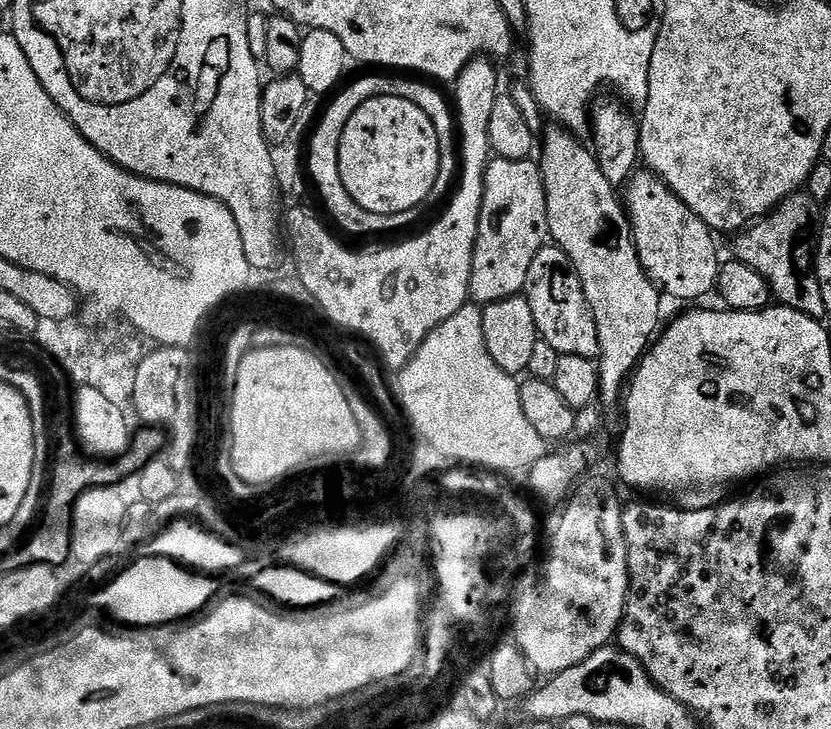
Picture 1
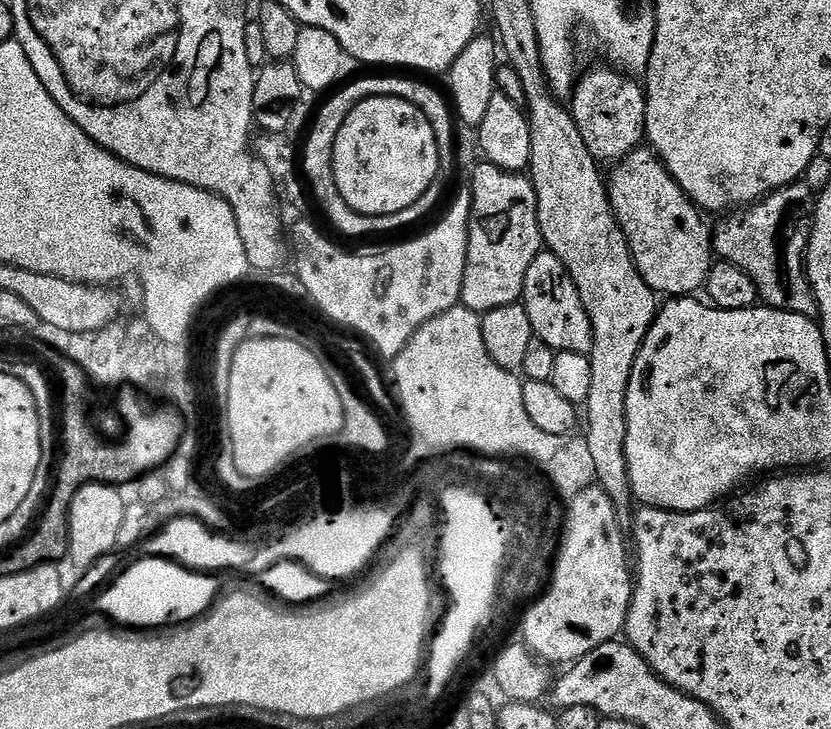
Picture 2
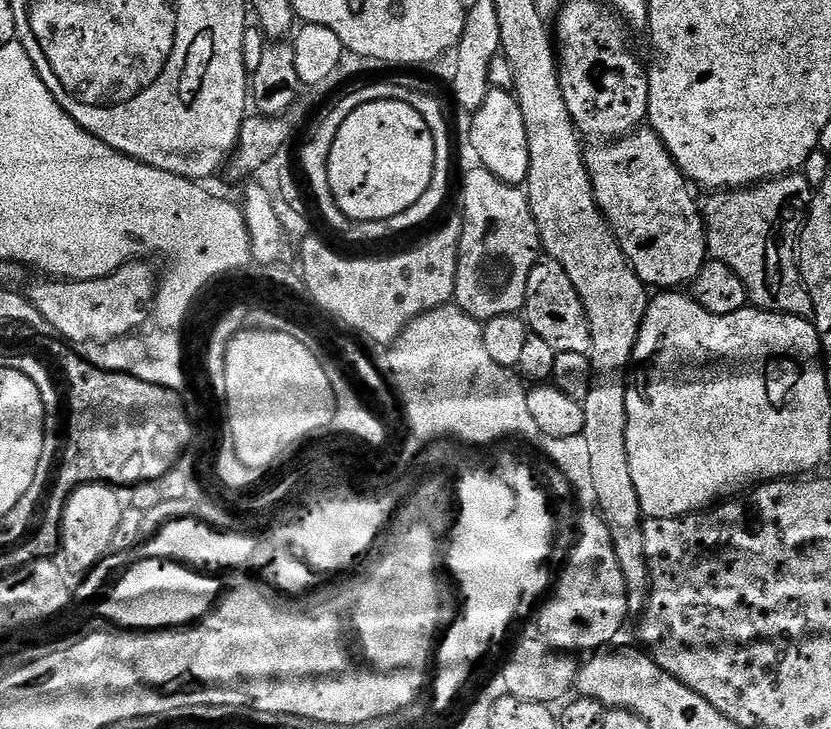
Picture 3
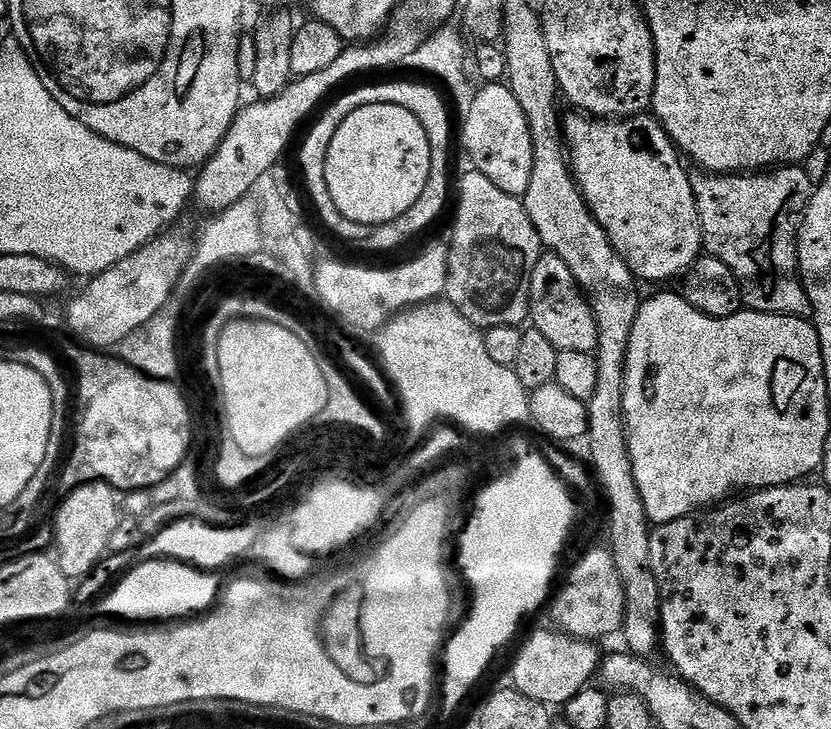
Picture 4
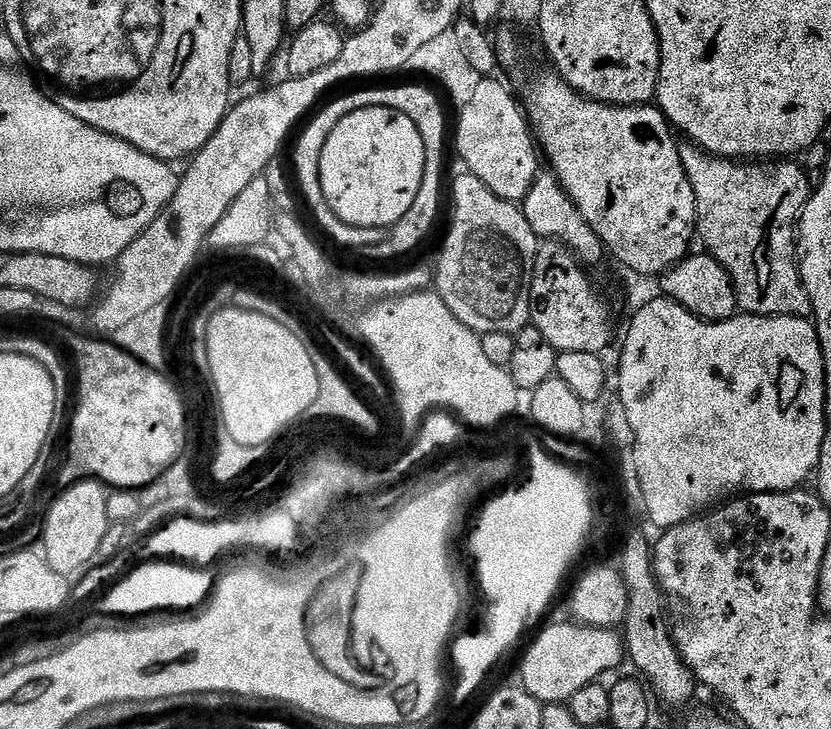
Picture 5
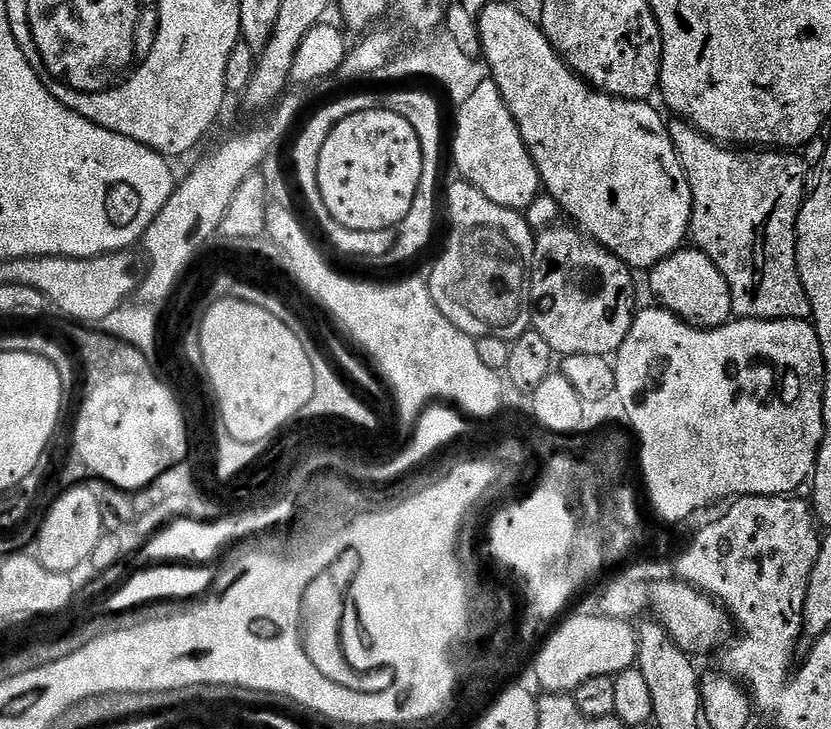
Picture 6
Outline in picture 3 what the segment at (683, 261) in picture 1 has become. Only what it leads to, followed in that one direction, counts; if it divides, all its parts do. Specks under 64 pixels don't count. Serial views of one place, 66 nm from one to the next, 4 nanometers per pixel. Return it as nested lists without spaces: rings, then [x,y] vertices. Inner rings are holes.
[[[641,126],[628,136],[600,142],[592,147],[596,148],[589,147],[585,151],[584,161],[592,176],[594,198],[638,278],[645,286],[656,287],[656,290],[680,290],[691,285],[698,270],[702,270],[704,261],[709,259],[702,208],[698,200],[692,197],[693,189],[688,177],[674,162],[658,134],[651,127]]]

